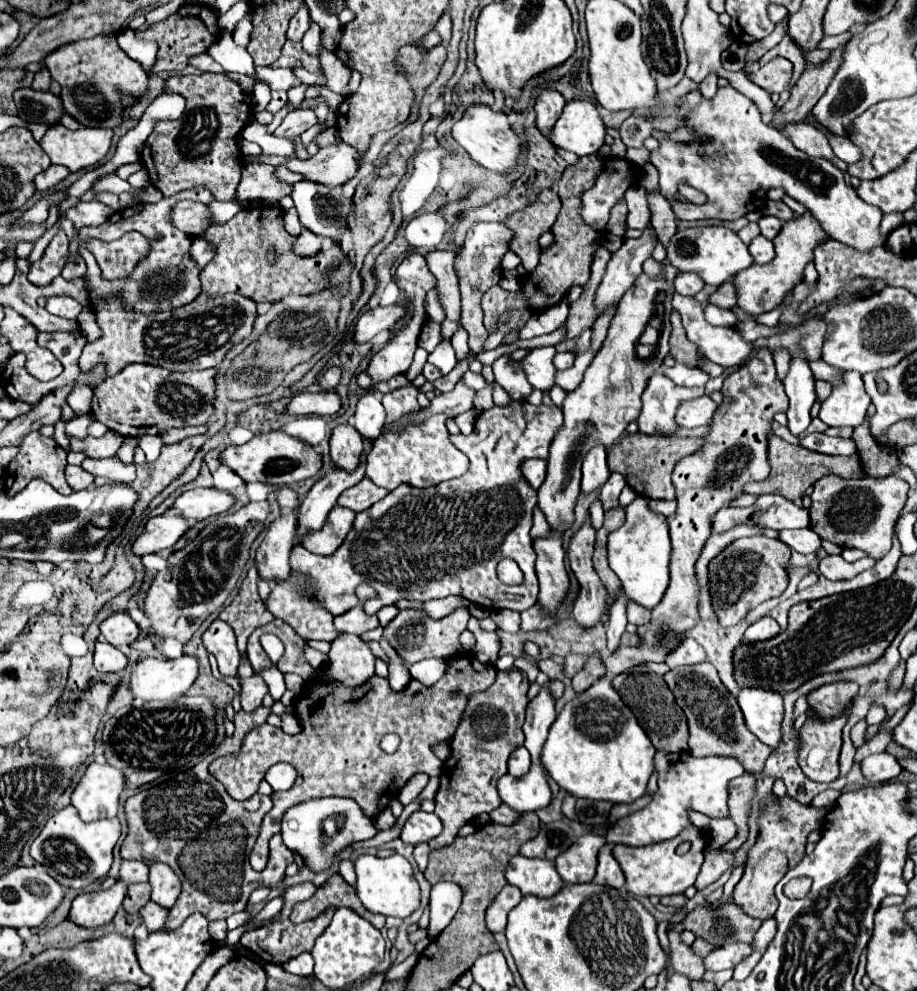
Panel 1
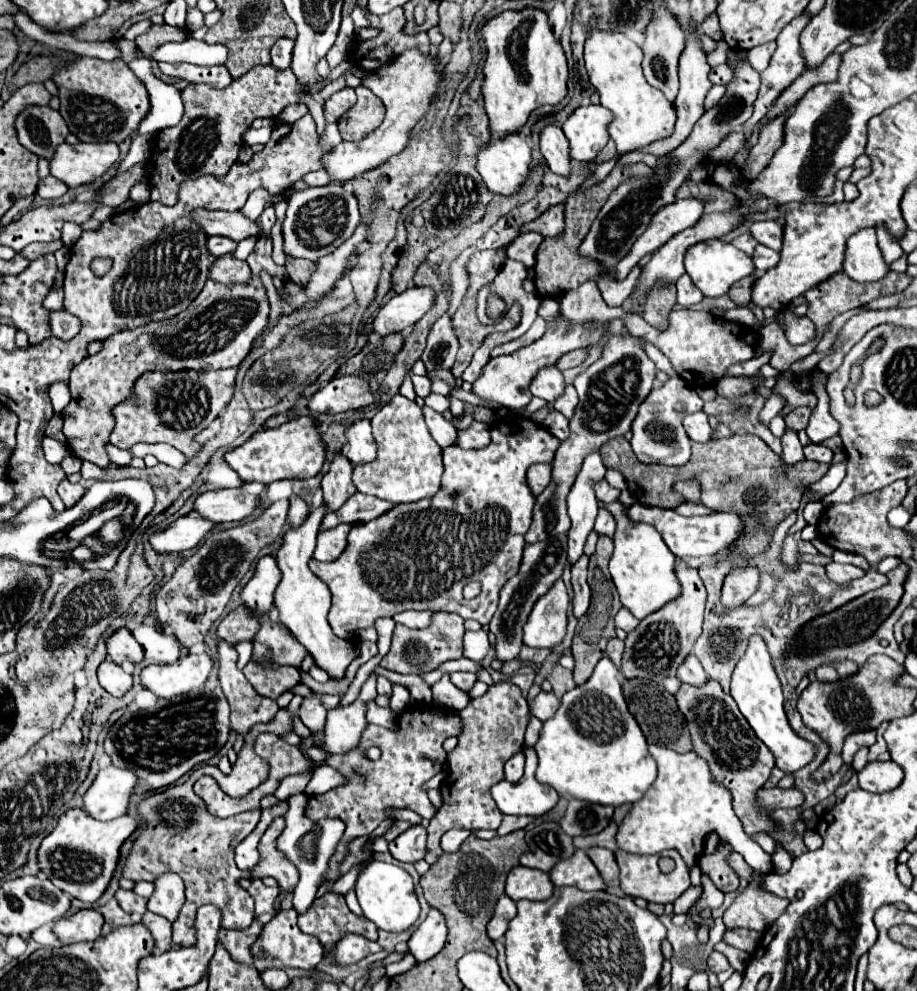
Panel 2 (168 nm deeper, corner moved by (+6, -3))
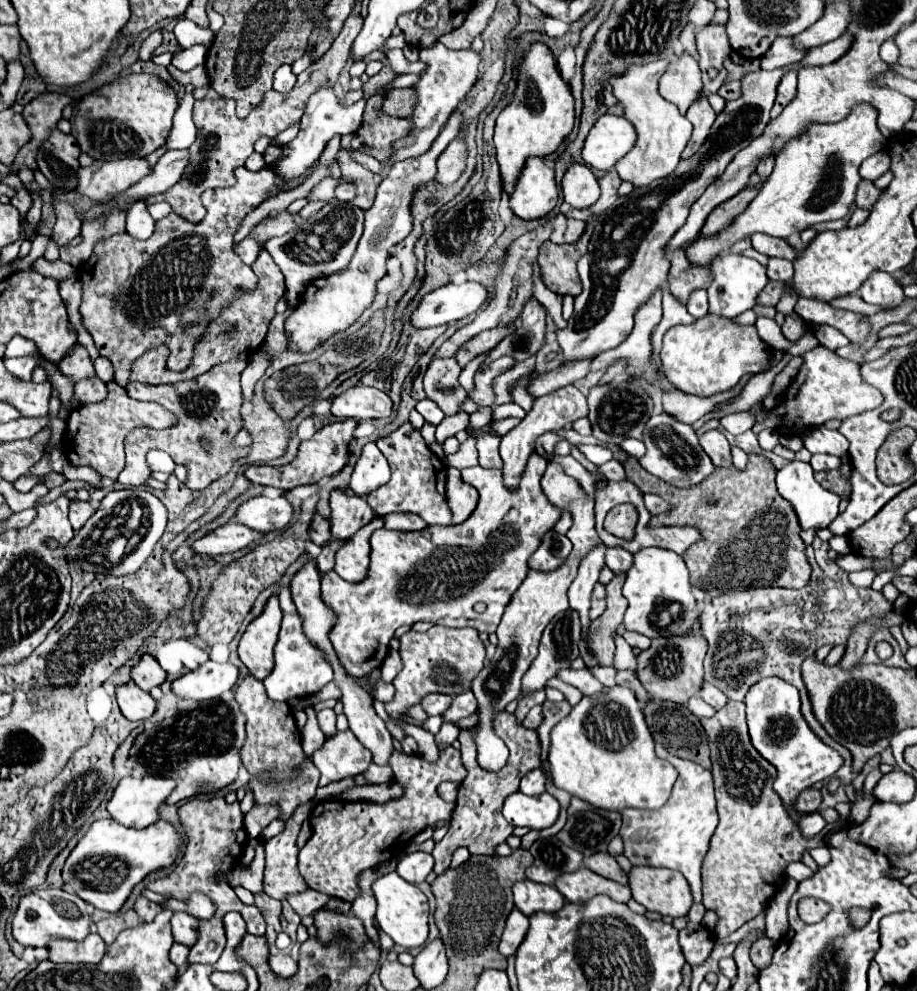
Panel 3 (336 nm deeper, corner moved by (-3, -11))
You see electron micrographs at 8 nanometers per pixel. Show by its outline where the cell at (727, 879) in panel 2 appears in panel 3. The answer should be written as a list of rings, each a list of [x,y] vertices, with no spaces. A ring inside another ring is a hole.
[[[729,701],[715,713],[715,717],[701,719],[701,723],[709,737],[719,813],[719,825],[711,837],[711,847],[701,867],[703,905],[717,913],[715,935],[725,939],[767,909],[769,901],[779,893],[779,883],[783,883],[781,877],[791,861],[801,861],[803,851],[827,845],[835,831],[849,825],[851,805],[839,803],[839,819],[835,823],[825,825],[825,829],[811,839],[803,837],[797,823],[789,817],[773,791],[777,775],[775,767],[751,747],[745,723],[745,703]]]

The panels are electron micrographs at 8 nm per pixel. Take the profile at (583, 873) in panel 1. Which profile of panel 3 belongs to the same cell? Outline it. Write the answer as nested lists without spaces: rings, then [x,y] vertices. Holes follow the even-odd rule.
[[[587,867],[561,875],[559,879],[555,879],[555,887],[571,903],[585,903],[599,893],[605,893],[619,903],[627,903],[631,899],[629,885],[621,885],[617,881],[605,879],[605,877],[589,871]]]

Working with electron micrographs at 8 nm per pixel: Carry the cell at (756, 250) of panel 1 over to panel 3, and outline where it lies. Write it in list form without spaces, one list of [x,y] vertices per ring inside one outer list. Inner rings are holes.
[[[769,259],[767,265],[767,275],[769,279],[777,279],[777,281],[791,281],[793,279],[793,263],[787,259]]]

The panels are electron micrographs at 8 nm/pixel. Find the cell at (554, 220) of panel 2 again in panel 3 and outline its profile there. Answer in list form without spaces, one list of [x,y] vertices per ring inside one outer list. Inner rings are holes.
[[[569,219],[569,227],[567,227],[567,233],[565,233],[565,243],[577,243],[579,237],[583,235],[583,231],[585,231],[585,223],[583,221]]]

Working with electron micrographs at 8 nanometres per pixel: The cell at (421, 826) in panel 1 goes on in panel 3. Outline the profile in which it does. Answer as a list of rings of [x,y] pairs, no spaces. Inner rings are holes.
[[[423,851],[403,853],[397,865],[399,877],[403,877],[409,883],[423,883],[431,871],[433,871],[433,857]]]

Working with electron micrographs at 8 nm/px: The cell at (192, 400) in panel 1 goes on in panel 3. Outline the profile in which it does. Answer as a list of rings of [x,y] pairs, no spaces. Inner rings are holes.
[[[231,359],[225,363],[213,365],[207,373],[199,375],[195,379],[195,387],[191,387],[191,393],[179,395],[175,385],[145,385],[145,383],[129,383],[127,391],[133,399],[143,401],[157,401],[159,405],[173,411],[179,419],[177,427],[171,429],[154,430],[147,427],[139,427],[131,431],[125,437],[125,453],[127,453],[127,465],[119,475],[119,483],[127,487],[141,487],[149,477],[149,467],[145,461],[147,451],[151,449],[163,449],[167,451],[177,465],[187,467],[187,481],[185,485],[189,489],[201,491],[209,487],[213,481],[225,477],[231,467],[247,457],[251,453],[251,447],[235,447],[233,437],[243,429],[241,425],[241,373],[247,367],[245,359]],[[201,437],[207,437],[211,441],[211,447],[215,447],[215,455],[207,455],[201,447]]]

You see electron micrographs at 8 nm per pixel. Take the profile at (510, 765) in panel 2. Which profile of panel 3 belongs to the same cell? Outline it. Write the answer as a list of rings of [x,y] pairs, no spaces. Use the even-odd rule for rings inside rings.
[[[535,769],[531,773],[527,773],[523,779],[521,779],[521,793],[525,795],[541,795],[545,793],[545,775],[541,769]]]

